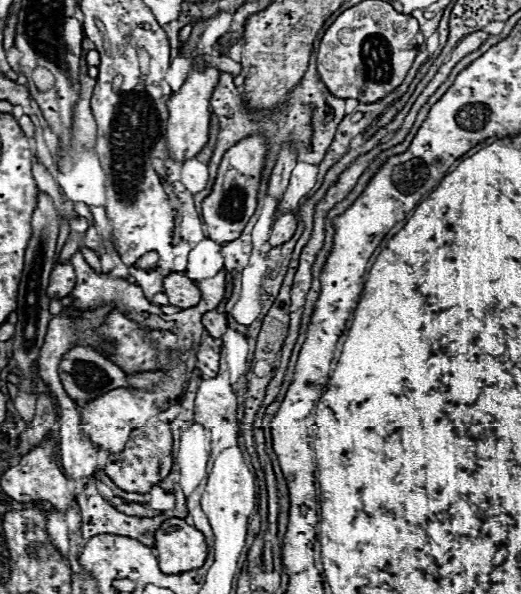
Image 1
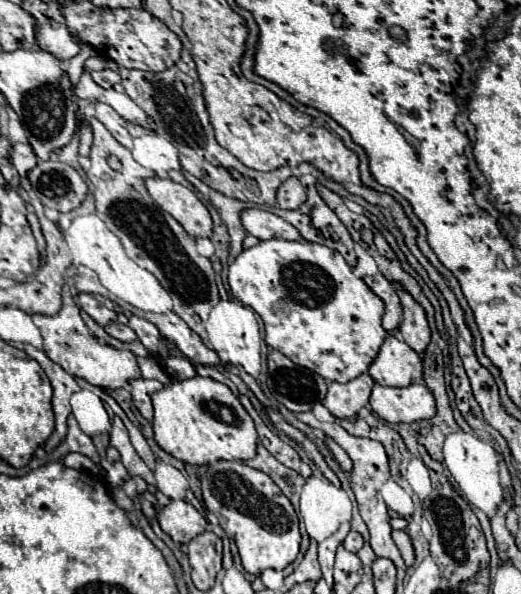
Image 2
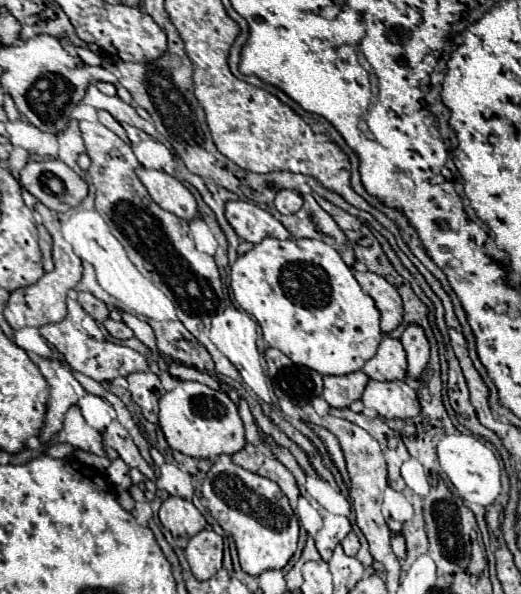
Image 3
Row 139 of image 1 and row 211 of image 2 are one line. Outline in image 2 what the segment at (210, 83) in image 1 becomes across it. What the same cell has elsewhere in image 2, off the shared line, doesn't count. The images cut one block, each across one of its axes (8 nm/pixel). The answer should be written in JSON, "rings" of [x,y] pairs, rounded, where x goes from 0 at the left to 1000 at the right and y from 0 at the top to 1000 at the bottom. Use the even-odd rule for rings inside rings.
{"rings":[[[284,300],[280,316],[303,347],[330,360],[369,401],[380,404],[407,397],[411,377],[403,357],[365,316],[311,300]]]}

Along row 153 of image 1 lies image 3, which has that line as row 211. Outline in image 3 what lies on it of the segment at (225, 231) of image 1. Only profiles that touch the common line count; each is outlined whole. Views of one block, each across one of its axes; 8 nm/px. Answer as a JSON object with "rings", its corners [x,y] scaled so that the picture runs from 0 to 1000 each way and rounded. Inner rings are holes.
{"rings":[[[449,337],[434,343],[434,367],[441,380],[453,387],[453,394],[484,411],[503,407],[511,397],[553,404],[560,394],[541,380],[537,370],[530,370],[518,357],[495,350],[484,340]]]}

